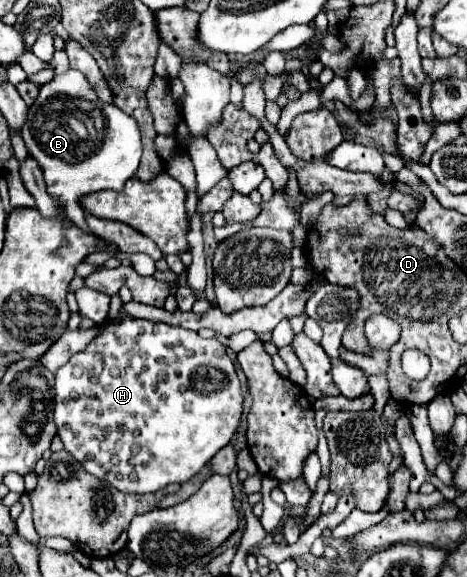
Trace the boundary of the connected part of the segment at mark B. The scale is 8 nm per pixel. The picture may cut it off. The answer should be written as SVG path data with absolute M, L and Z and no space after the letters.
M67 70L41 86L21 134L29 154L43 170L49 196L59 202L63 214L81 230L87 230L87 226L81 216L79 198L101 190L119 192L135 176L143 150L135 118L113 104L101 102L79 70Z

